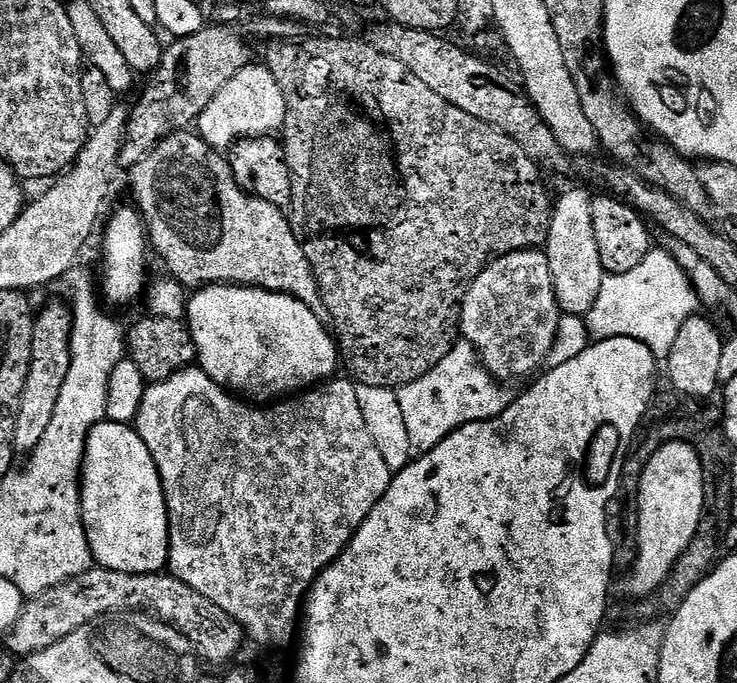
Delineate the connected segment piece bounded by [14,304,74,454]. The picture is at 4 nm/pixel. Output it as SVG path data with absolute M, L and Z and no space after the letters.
M52 304L44 313L35 317L32 339L32 361L30 374L26 378L24 393L20 399L18 422L14 428L14 449L17 453L31 454L46 438L46 430L58 419L56 407L64 389L64 383L72 361L72 321L74 312L64 304Z

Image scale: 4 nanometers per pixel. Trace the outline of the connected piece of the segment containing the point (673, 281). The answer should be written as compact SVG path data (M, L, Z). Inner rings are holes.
M653 250L646 254L646 258L642 258L642 262L638 262L638 266L634 266L634 270L605 275L597 301L586 315L588 332L596 340L609 340L615 336L634 338L645 344L657 358L664 358L672 349L681 326L691 316L697 315L696 306L698 307L698 299L687 273L680 268L668 250Z

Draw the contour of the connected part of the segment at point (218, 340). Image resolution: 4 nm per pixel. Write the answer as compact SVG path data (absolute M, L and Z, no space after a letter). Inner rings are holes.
M210 284L193 291L187 301L186 323L196 347L198 366L215 384L260 406L268 406L281 398L303 393L335 377L336 364L338 368L338 345L333 333L326 327L325 321L320 321L312 311L313 305L304 304L286 292L271 292L269 288Z

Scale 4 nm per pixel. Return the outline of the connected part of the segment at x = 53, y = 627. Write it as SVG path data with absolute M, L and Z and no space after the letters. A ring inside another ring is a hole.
M93 566L87 572L59 584L40 596L33 596L24 605L24 612L11 628L7 637L7 647L16 658L32 656L46 646L54 646L62 638L74 634L82 626L100 616L107 616L113 610L139 612L151 610L161 620L174 625L194 646L194 651L201 661L209 660L220 664L223 660L232 660L246 644L244 628L226 610L214 606L202 594L186 586L178 577L171 574L151 572L150 574L126 574Z

